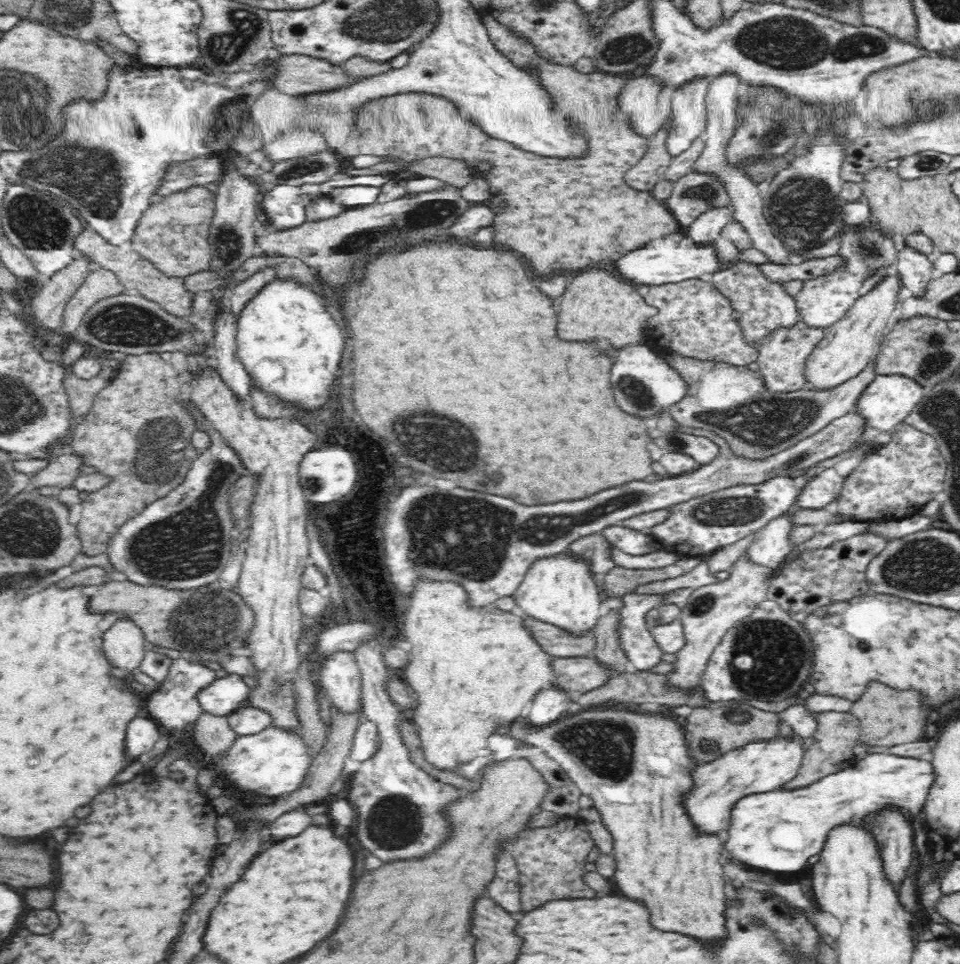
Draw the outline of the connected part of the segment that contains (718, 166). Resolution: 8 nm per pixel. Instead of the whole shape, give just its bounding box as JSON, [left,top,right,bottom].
[691,73,796,266]

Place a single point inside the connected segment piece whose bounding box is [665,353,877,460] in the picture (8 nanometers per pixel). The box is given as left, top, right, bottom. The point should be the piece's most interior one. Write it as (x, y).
(733, 401)

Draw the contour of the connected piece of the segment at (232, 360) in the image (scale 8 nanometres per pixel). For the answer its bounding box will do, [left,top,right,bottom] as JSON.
[212,309,252,400]

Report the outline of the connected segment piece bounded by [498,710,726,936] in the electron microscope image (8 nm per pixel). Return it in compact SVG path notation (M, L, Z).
M602 710L602 712L582 712L576 716L570 716L566 720L554 721L556 726L546 725L544 728L526 728L520 724L512 724L512 726L503 727L498 733L510 734L512 738L530 742L538 748L542 748L544 752L548 752L550 758L554 758L558 764L566 771L566 774L575 782L575 786L580 792L590 795L594 801L596 810L602 817L603 824L610 830L614 839L614 856L616 856L616 874L614 874L614 882L618 886L618 890L622 894L626 894L628 898L634 900L646 900L646 908L650 908L650 916L654 916L654 928L666 928L666 932L690 932L690 936L722 936L722 900L726 900L726 892L724 892L724 870L722 870L722 839L718 836L696 836L696 827L690 815L682 808L682 794L692 788L692 778L690 778L690 758L688 753L687 742L684 740L684 728L678 726L676 720L666 718L666 716L658 716L658 714L632 714L632 712L624 712L624 710Z

